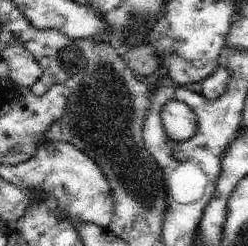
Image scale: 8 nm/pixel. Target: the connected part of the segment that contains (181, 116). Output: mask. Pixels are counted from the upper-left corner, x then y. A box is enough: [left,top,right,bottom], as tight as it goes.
[161,99,198,142]

